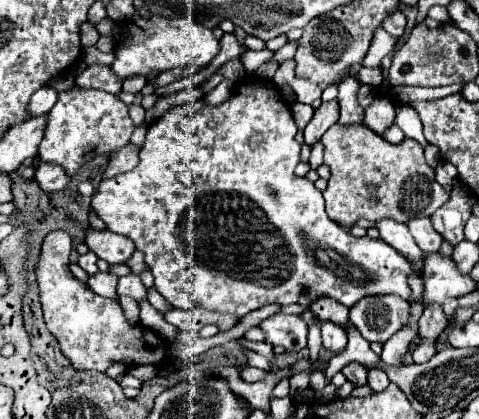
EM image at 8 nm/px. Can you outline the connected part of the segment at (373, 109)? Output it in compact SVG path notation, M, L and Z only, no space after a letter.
M380 91L374 99L374 103L364 111L364 125L368 125L372 131L376 131L378 135L382 135L390 125L394 125L394 117L396 117L396 101Z

